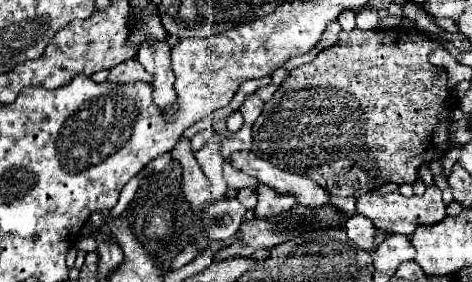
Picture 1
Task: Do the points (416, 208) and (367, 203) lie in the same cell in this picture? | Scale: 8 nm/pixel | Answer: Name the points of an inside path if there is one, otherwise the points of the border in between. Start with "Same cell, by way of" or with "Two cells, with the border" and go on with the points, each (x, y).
Same cell, by way of (371, 211)

